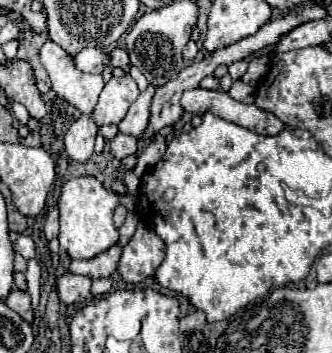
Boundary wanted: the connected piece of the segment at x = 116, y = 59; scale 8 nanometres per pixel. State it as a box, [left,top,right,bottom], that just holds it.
[111,48,131,72]

